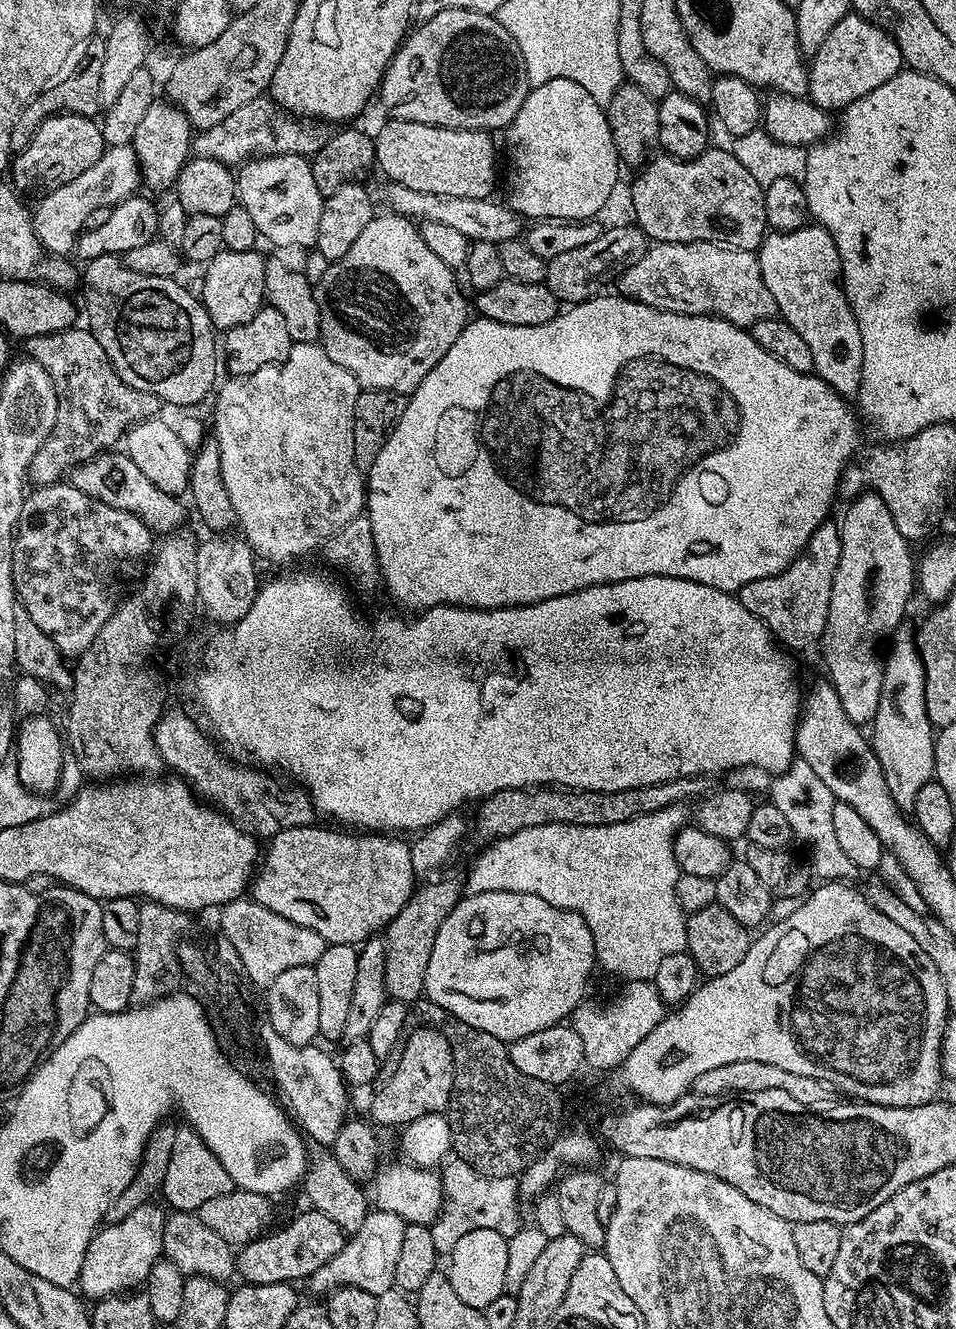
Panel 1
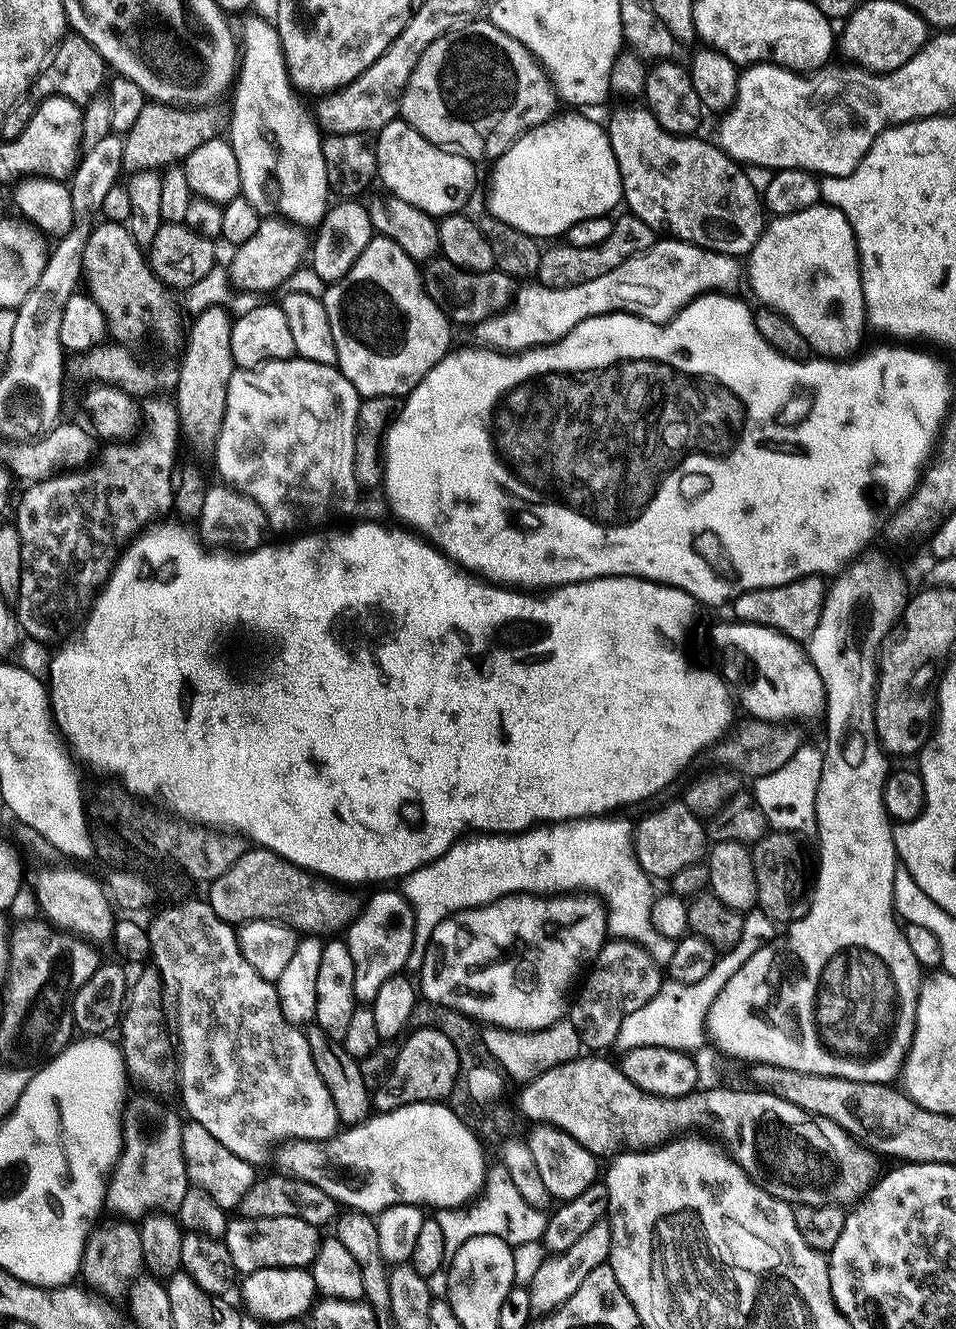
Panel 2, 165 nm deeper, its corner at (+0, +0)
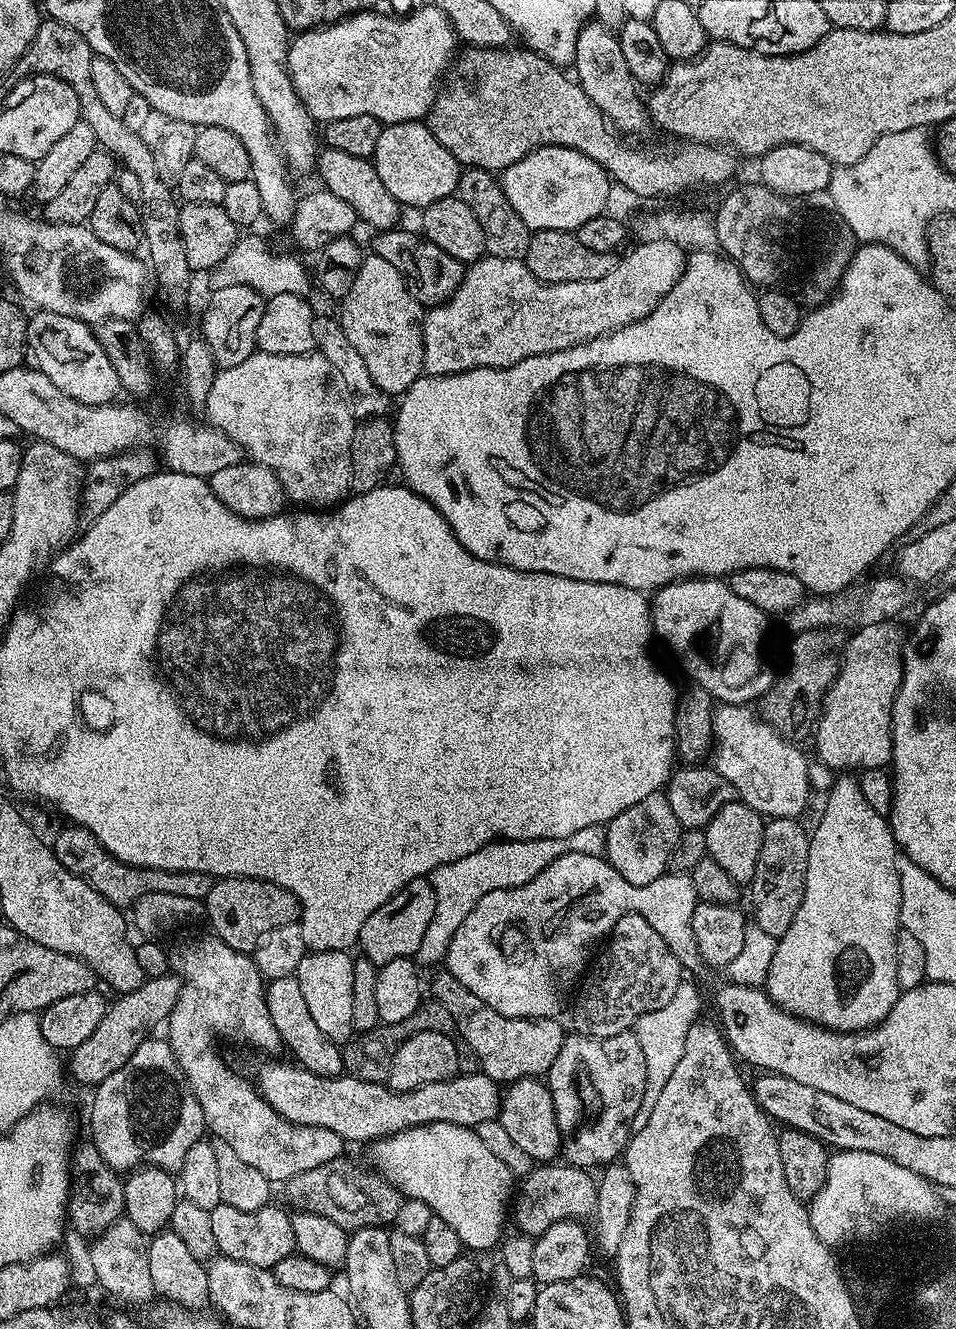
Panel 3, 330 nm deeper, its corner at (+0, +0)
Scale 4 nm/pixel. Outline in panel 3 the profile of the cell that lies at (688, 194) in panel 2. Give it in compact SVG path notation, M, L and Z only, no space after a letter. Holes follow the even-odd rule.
M595 22L585 23L578 34L578 46L574 61L575 79L580 89L598 106L598 110L617 133L640 132L649 127L650 117L645 103L636 94L638 85L626 66L626 57L622 55L620 37L613 29Z

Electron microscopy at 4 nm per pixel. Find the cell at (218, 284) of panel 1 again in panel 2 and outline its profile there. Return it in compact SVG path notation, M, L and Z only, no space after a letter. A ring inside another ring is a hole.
M279 218L261 219L250 240L235 249L230 265L230 280L239 291L265 294L274 288L283 289L288 280L305 263L310 248L310 236L303 227Z

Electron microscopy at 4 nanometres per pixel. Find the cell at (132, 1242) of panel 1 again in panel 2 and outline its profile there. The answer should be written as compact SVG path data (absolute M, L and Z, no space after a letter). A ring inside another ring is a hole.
M148 1094L129 1099L126 1104L124 1117L124 1147L120 1150L120 1157L112 1168L112 1175L108 1178L108 1195L106 1197L107 1211L112 1211L113 1217L124 1222L139 1222L149 1214L172 1214L182 1206L182 1198L186 1198L190 1181L186 1174L186 1162L182 1154L182 1116L179 1111L167 1108L167 1103L153 1098Z

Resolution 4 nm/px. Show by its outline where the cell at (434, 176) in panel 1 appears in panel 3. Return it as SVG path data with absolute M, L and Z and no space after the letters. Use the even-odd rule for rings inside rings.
M411 120L405 124L389 124L381 127L374 157L378 178L399 205L413 204L423 210L428 204L455 193L462 165L459 160L434 138L427 123Z

